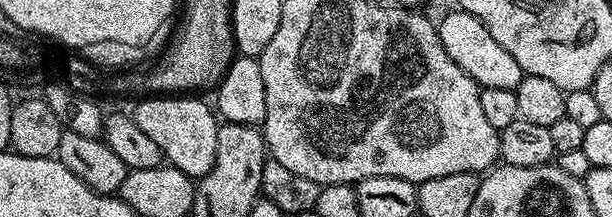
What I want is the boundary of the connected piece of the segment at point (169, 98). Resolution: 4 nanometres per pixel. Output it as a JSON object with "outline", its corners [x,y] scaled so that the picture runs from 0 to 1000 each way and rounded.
{"outline":[[[245,438],[227,461],[232,470],[216,502],[217,548],[229,604],[255,654],[255,677],[261,677],[266,728],[276,756],[306,797],[312,825],[328,825],[346,788],[359,571],[351,507],[320,452],[317,438]]]}

